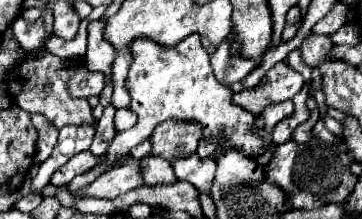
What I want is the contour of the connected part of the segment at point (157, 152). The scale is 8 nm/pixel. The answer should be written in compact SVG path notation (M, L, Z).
M162 122L160 126L156 126L154 134L152 134L152 156L162 156L166 160L172 160L174 156L188 156L198 148L198 140L202 138L202 130L200 126L196 126L196 122Z

